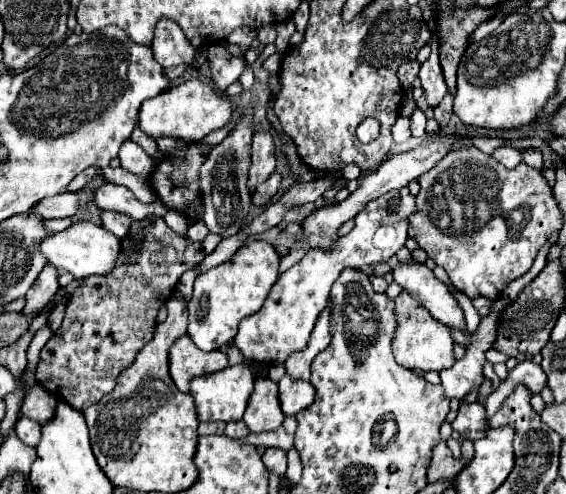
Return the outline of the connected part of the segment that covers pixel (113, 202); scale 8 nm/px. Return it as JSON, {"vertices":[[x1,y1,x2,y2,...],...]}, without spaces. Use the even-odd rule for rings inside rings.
{"vertices":[[107,180,103,184,99,184,93,192,95,192,95,202,101,210,117,210,117,212,131,216,133,220,143,220,149,214,157,214,157,216,167,214,165,204,161,204,161,202,143,204,135,198,135,194,129,188,117,186]]}

